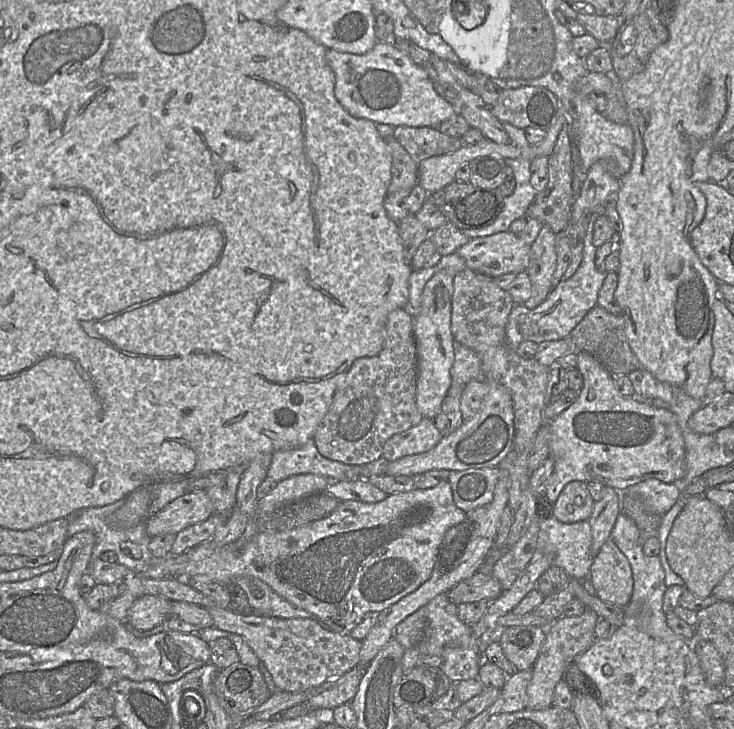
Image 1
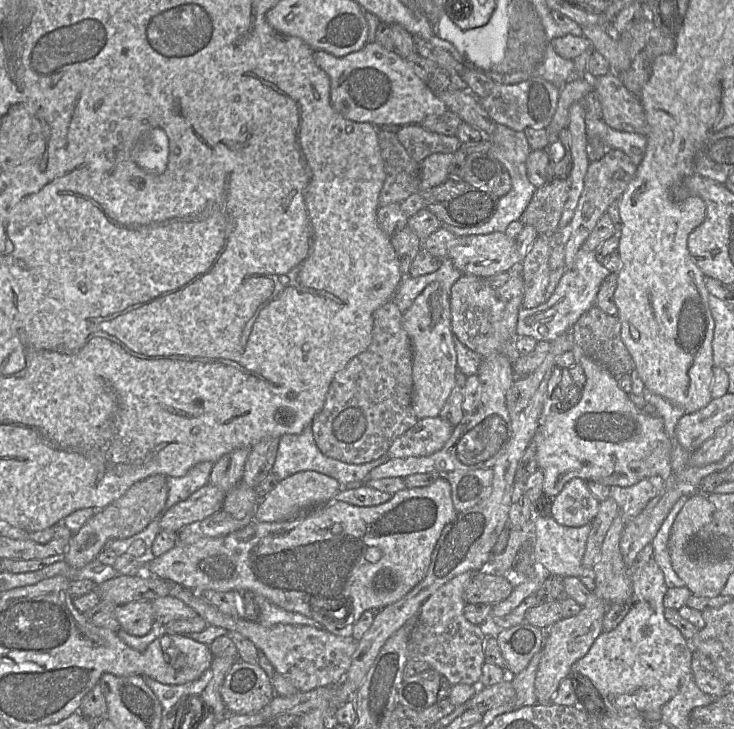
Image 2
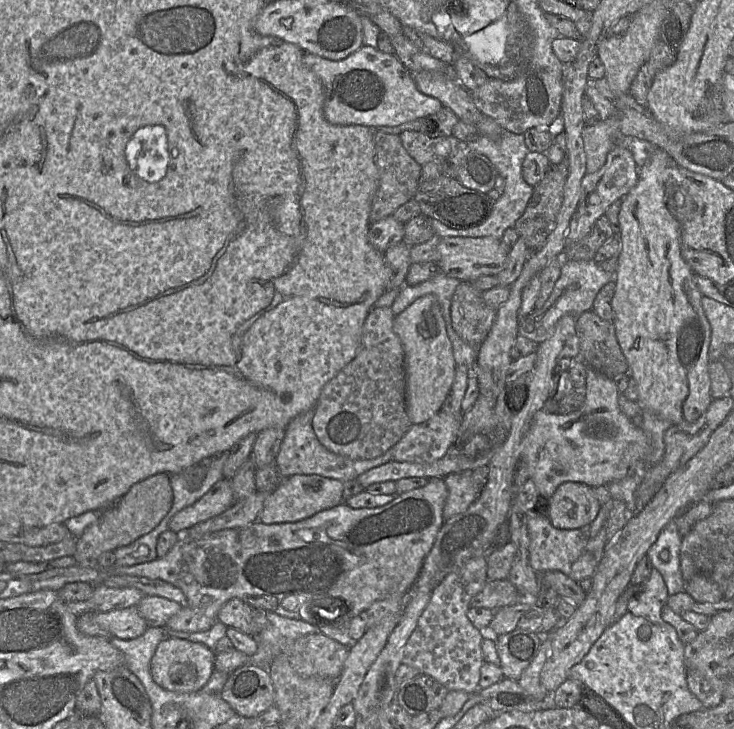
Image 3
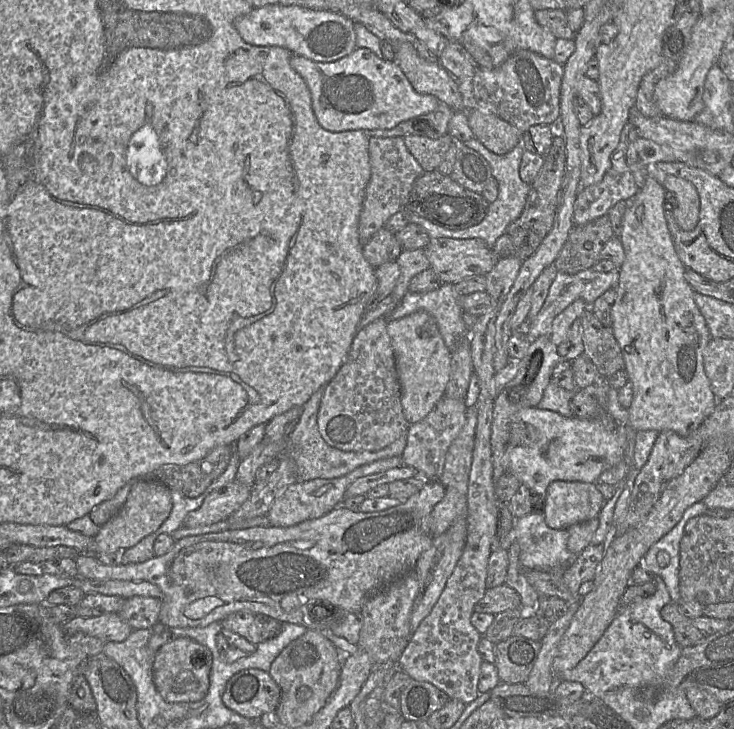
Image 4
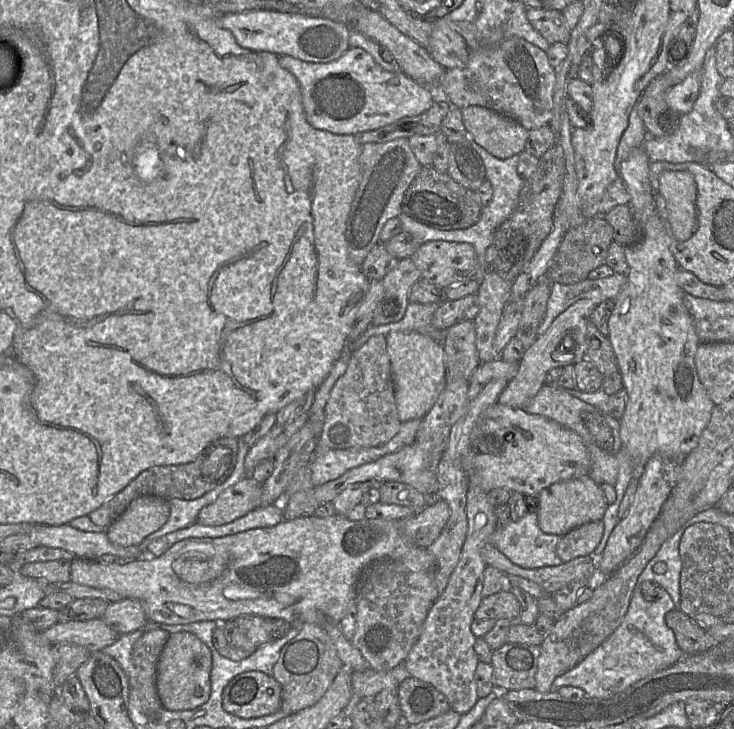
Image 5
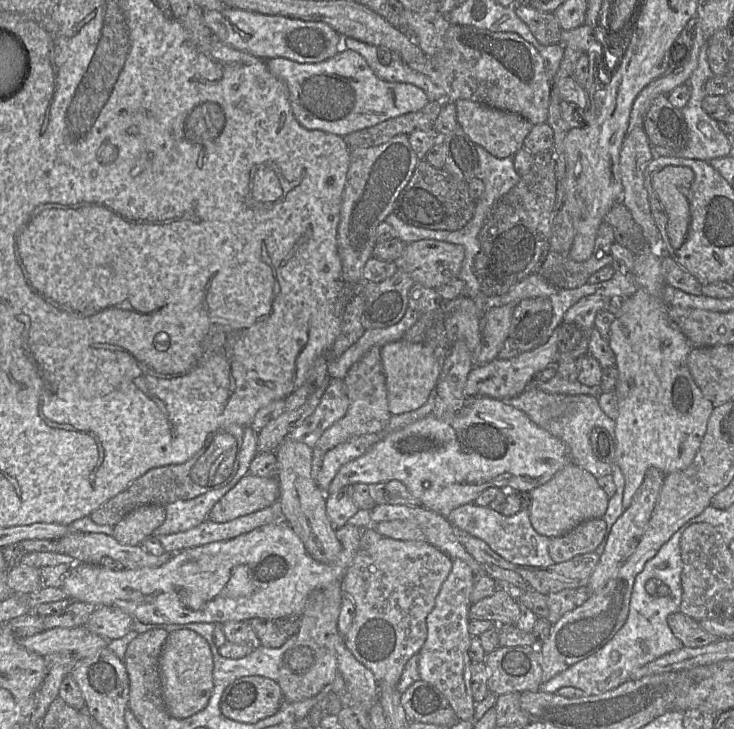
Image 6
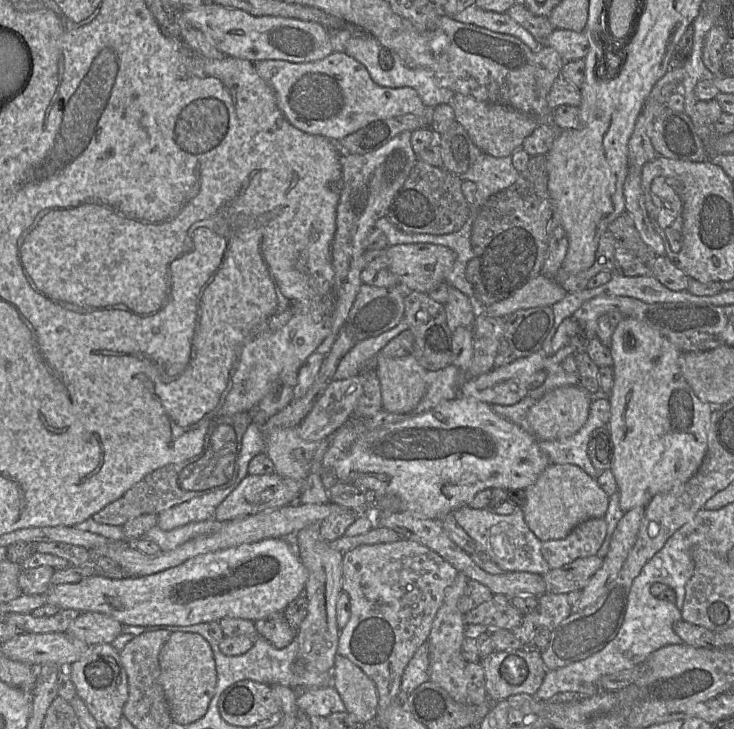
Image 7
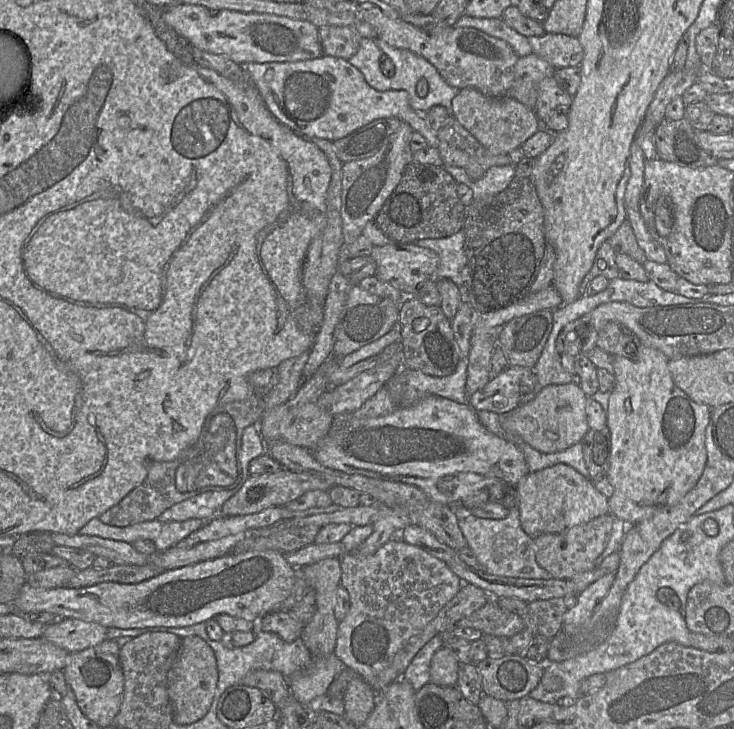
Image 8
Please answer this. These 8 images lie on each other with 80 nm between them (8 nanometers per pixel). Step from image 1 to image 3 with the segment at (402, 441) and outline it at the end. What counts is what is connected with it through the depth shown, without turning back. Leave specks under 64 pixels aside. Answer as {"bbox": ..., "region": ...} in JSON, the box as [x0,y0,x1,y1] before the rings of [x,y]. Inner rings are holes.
{"bbox":[393,410,460,463],"region":[[[442,410],[429,420],[412,424],[393,446],[393,460],[412,463],[432,463],[442,458],[454,443],[460,428],[460,418]]]}

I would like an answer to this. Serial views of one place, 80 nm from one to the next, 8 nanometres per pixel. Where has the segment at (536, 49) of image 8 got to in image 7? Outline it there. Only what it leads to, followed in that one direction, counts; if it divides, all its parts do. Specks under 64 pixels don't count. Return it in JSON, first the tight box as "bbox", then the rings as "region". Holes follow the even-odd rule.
{"bbox":[543,29,589,62],"region":[[[555,29],[543,46],[555,49],[564,62],[584,59],[589,51],[589,41],[585,32]]]}

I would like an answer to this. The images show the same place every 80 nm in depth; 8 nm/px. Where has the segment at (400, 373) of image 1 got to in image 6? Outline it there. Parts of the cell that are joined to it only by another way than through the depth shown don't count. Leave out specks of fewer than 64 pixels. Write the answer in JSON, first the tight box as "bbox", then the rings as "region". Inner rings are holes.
{"bbox":[311,347,391,482],"region":[[[372,347],[349,369],[343,381],[346,386],[349,407],[346,414],[322,434],[313,448],[311,476],[315,482],[326,452],[353,437],[383,431],[391,417],[388,409],[386,377],[381,361],[381,347]]]}

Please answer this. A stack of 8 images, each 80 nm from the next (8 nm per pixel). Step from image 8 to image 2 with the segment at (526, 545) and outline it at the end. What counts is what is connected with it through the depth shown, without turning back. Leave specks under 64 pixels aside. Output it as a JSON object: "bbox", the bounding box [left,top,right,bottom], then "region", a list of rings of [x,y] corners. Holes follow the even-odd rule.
{"bbox":[533,516,590,578],"region":[[[535,516],[533,520],[533,559],[539,569],[546,573],[545,575],[581,578],[590,573],[582,564],[589,534],[590,524],[567,527],[558,524],[552,516]]]}

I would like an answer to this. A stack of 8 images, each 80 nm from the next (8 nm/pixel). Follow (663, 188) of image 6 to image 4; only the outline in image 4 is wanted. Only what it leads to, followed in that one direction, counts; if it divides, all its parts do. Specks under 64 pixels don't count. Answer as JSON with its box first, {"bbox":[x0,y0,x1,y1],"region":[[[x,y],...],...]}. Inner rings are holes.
{"bbox":[663,175,700,231],"region":[[[668,175],[663,187],[677,200],[674,216],[679,227],[684,231],[693,230],[698,224],[700,209],[699,195],[695,186],[688,180]]]}

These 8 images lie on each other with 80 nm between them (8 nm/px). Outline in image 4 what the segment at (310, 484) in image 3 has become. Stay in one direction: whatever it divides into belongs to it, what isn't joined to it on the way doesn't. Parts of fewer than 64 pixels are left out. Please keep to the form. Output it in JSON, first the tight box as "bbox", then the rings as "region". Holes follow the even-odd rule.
{"bbox":[266,456,402,526],"region":[[[401,456],[377,460],[360,466],[345,476],[331,479],[315,478],[307,481],[296,481],[286,487],[270,506],[266,517],[271,526],[291,526],[302,521],[318,518],[339,505],[345,498],[345,491],[356,479],[371,474],[402,466]]]}

